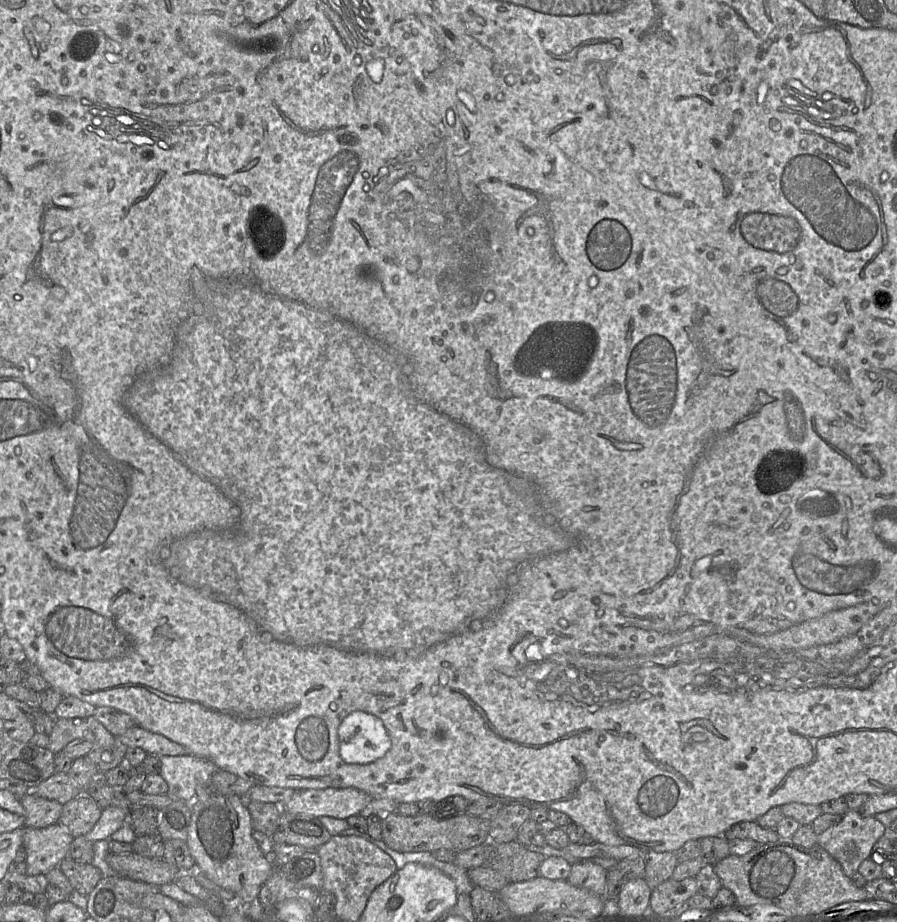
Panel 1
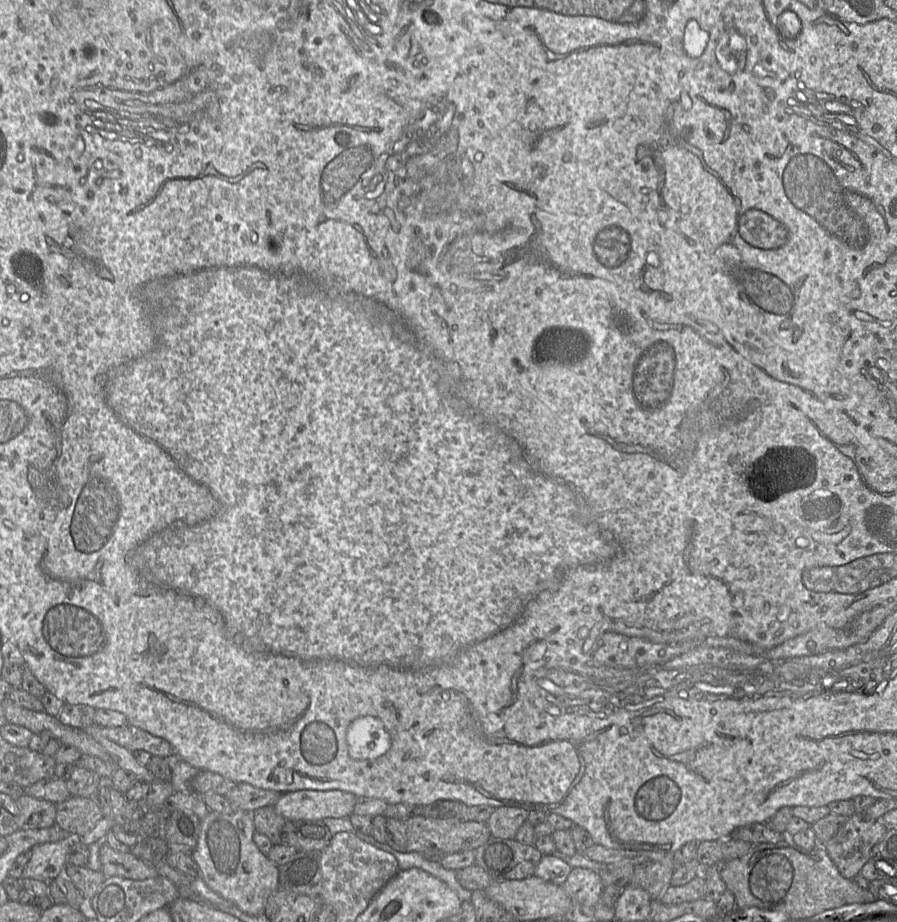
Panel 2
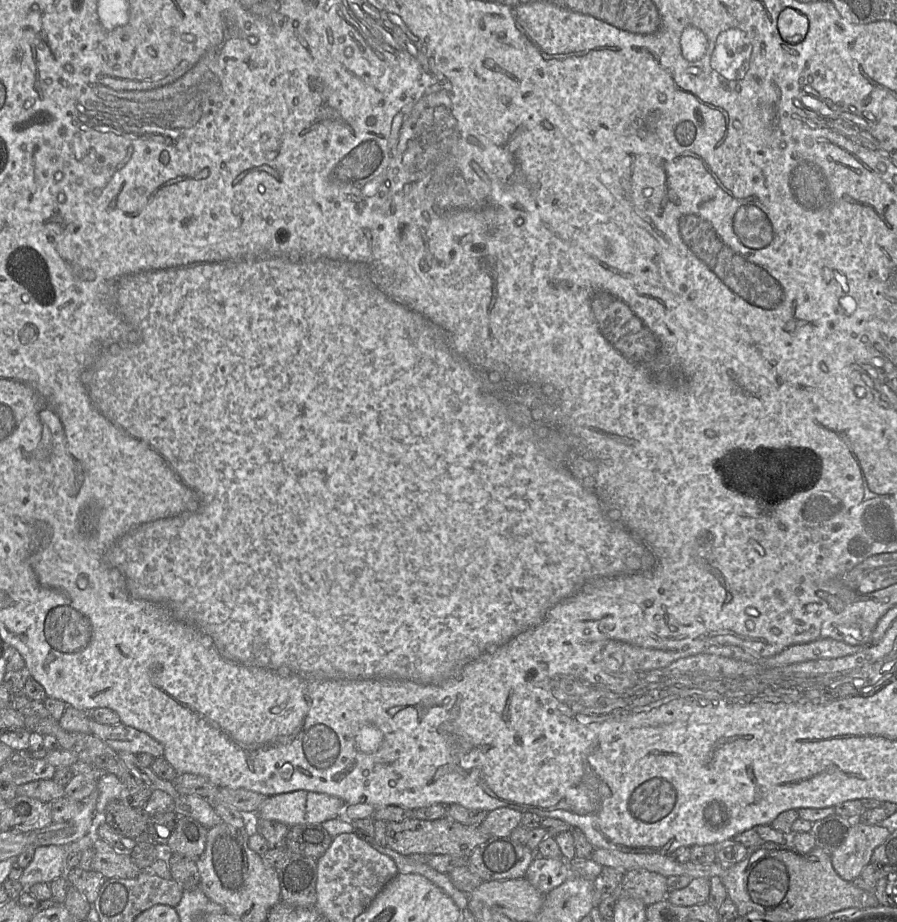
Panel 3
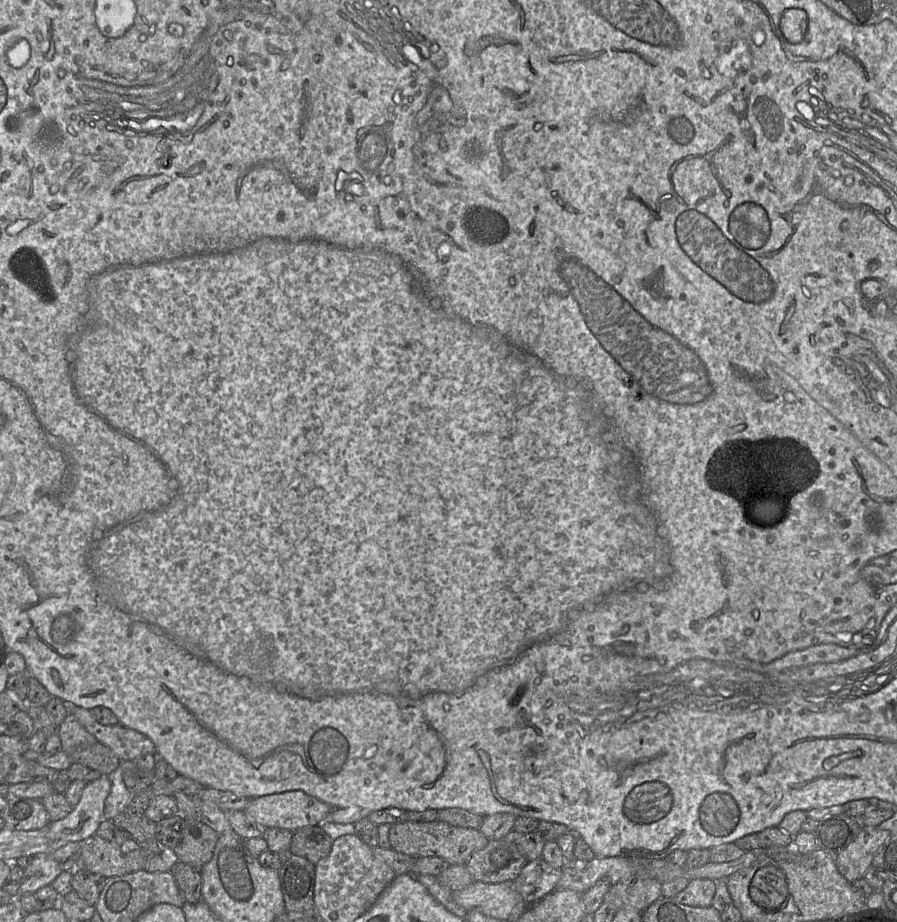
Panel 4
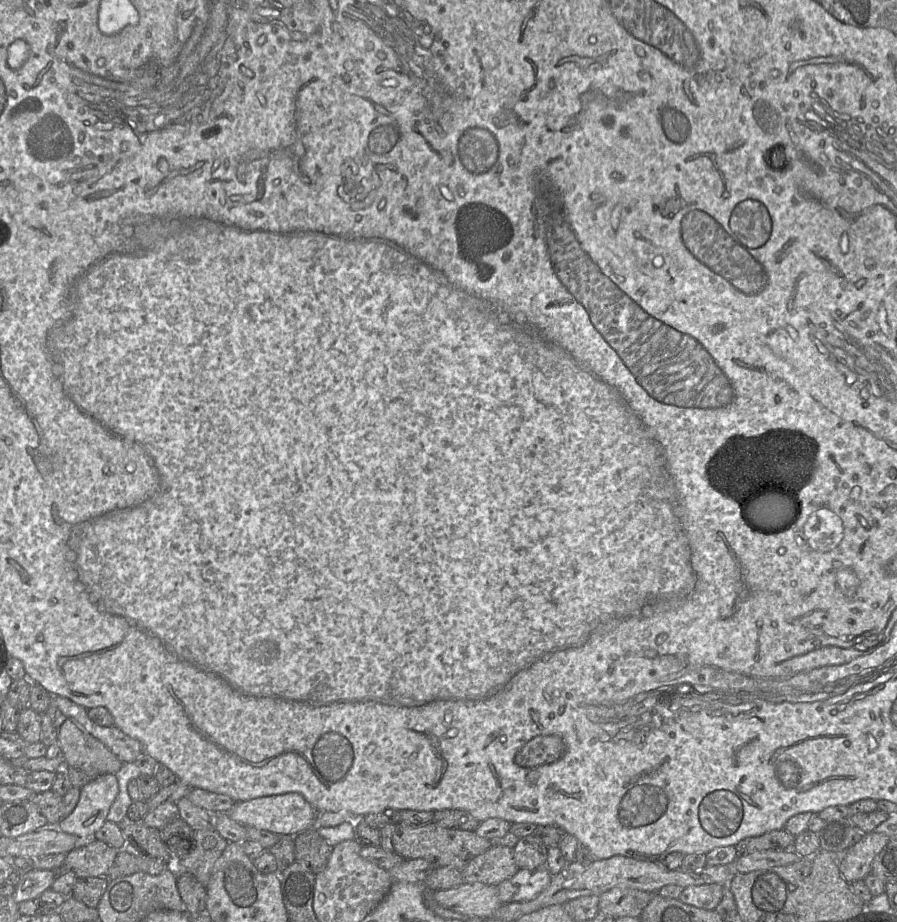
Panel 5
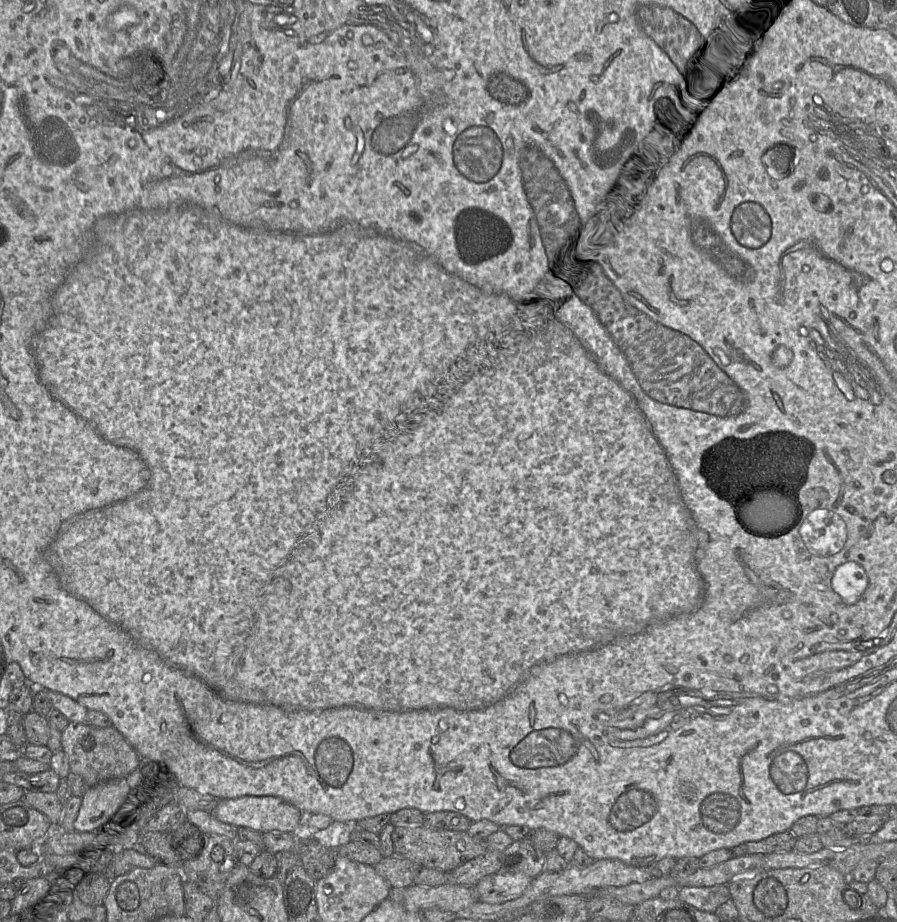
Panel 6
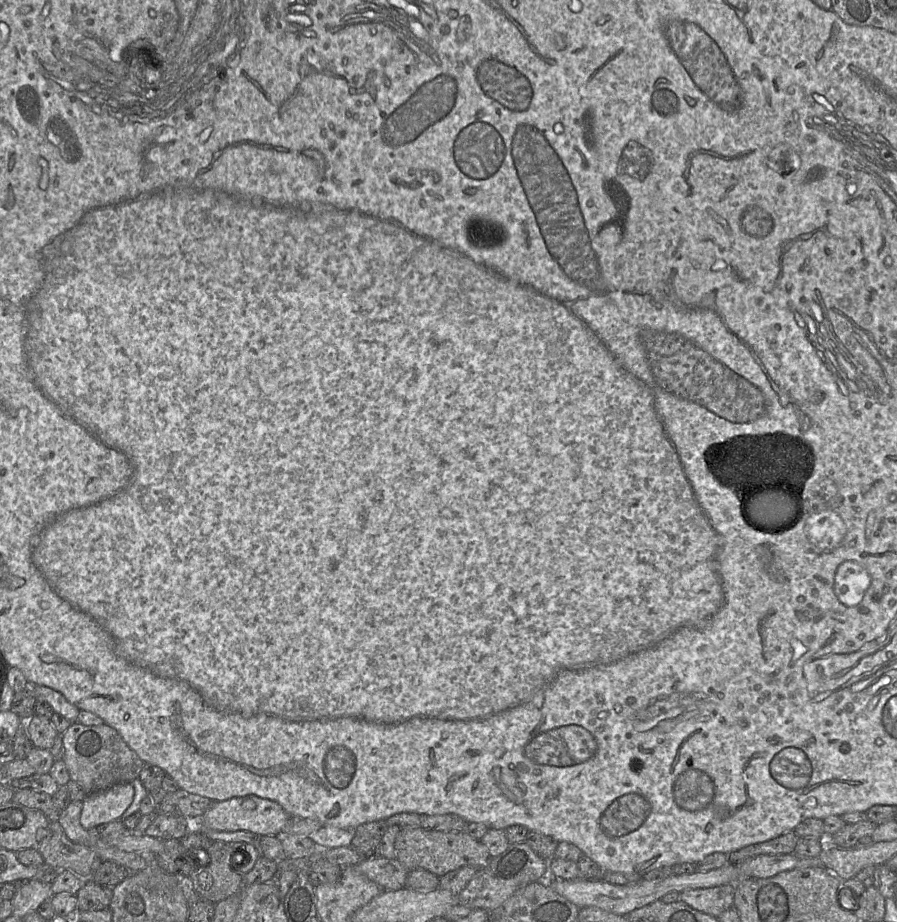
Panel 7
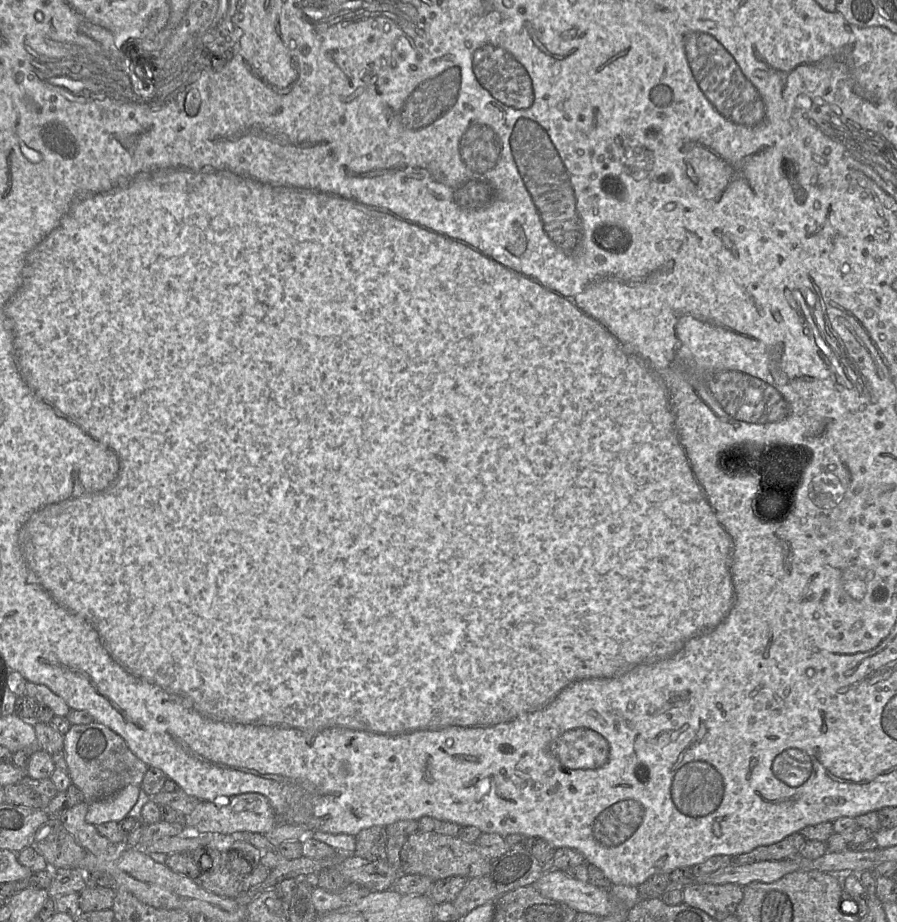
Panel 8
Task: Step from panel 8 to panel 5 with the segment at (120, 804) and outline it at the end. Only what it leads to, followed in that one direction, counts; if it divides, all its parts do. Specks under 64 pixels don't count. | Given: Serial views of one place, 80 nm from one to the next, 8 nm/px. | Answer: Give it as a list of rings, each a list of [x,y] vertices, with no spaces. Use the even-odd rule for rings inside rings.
[[[116,775],[98,776],[81,788],[75,809],[60,820],[58,828],[78,837],[95,837],[95,833],[107,821],[110,807],[118,792]]]

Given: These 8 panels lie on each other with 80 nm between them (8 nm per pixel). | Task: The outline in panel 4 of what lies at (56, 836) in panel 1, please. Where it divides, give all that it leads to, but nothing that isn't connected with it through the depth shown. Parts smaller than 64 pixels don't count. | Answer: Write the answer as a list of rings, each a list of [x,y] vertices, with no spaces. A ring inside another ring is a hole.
[[[51,853],[34,855],[19,882],[19,895],[34,894],[41,887],[51,885],[62,871],[62,864]]]

